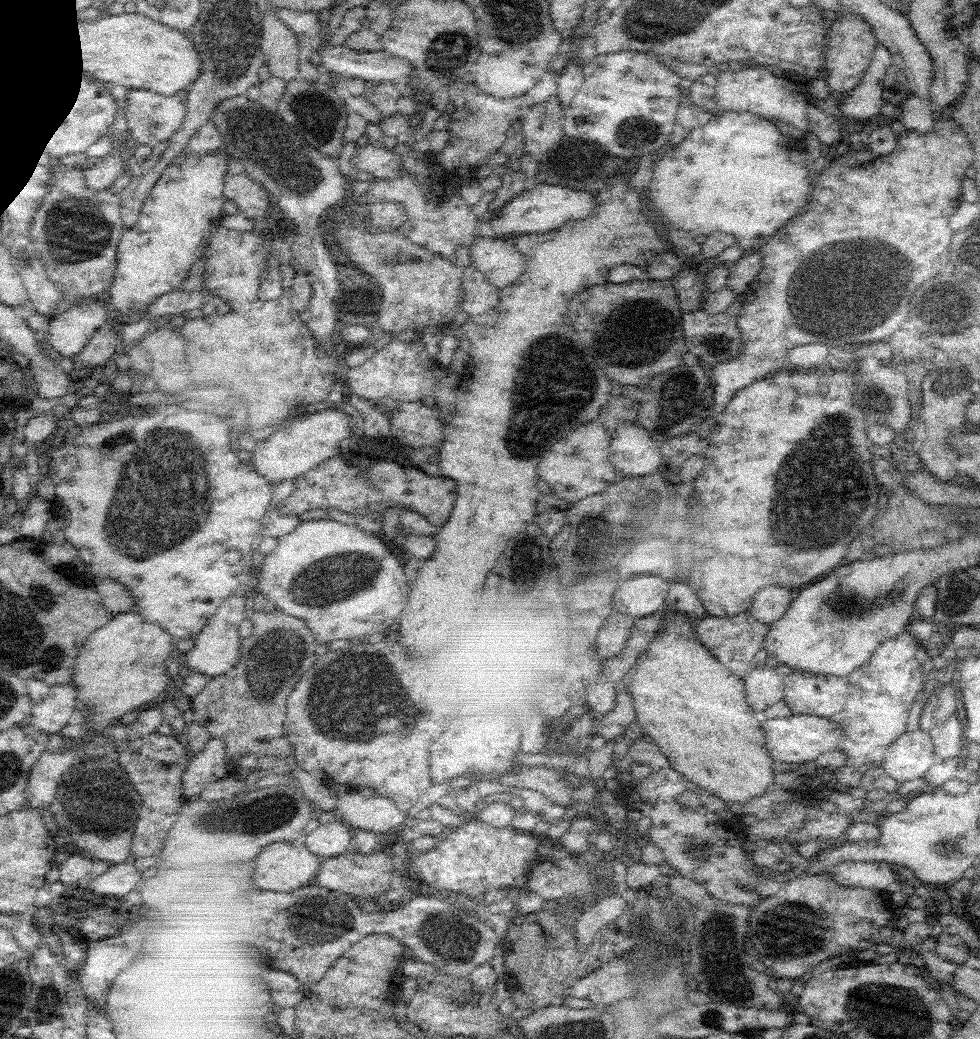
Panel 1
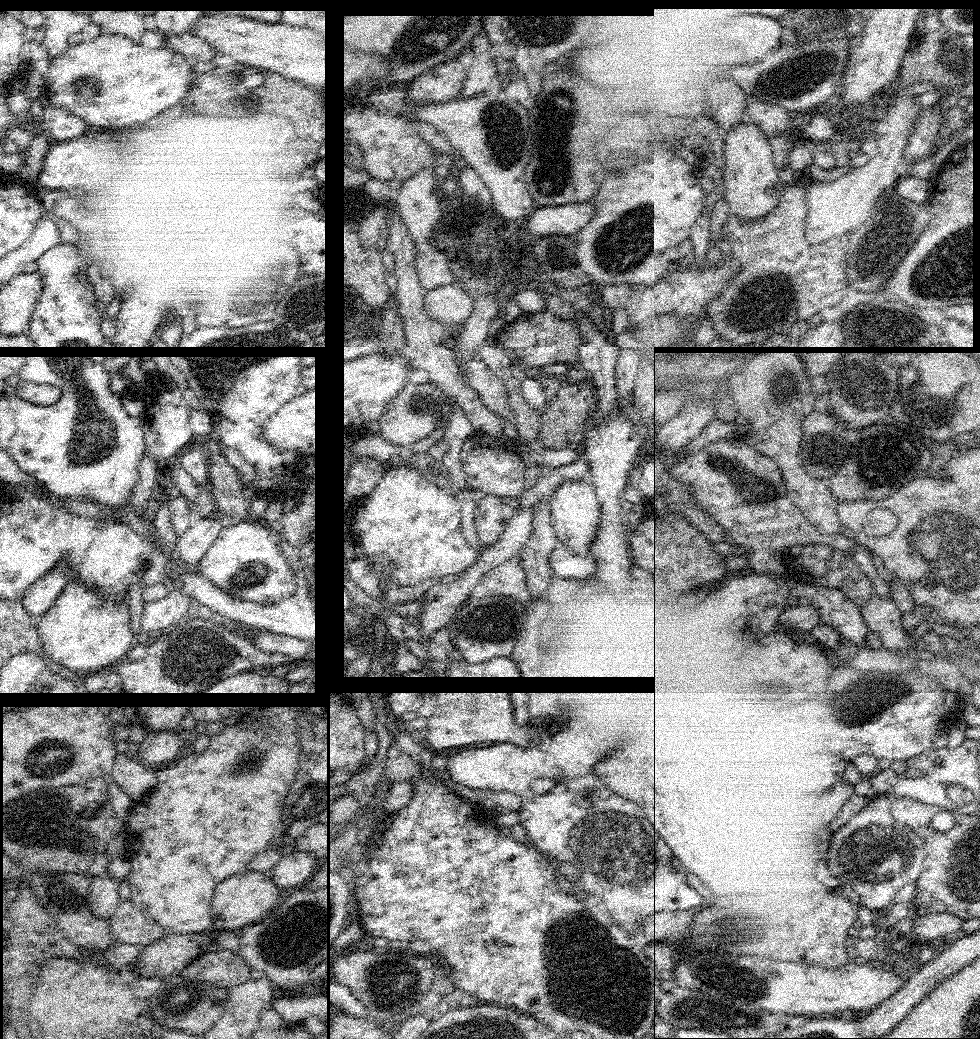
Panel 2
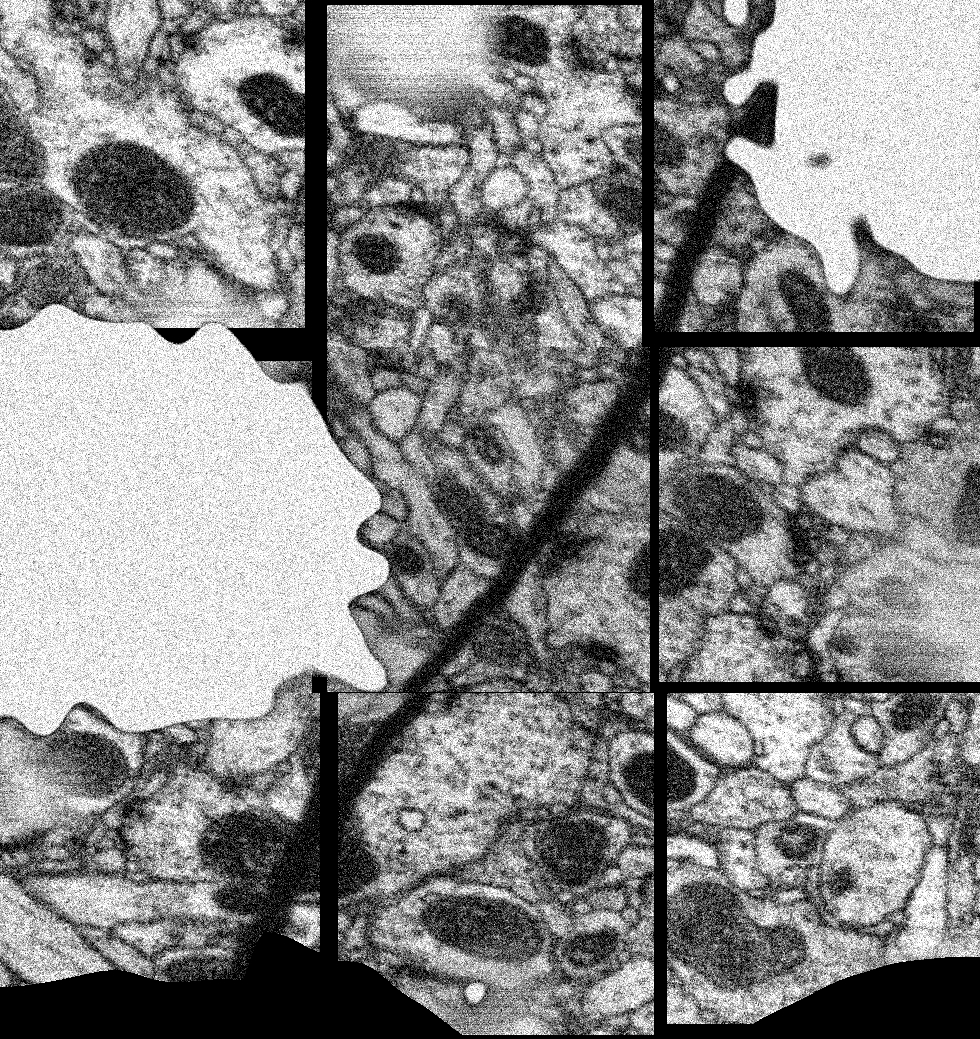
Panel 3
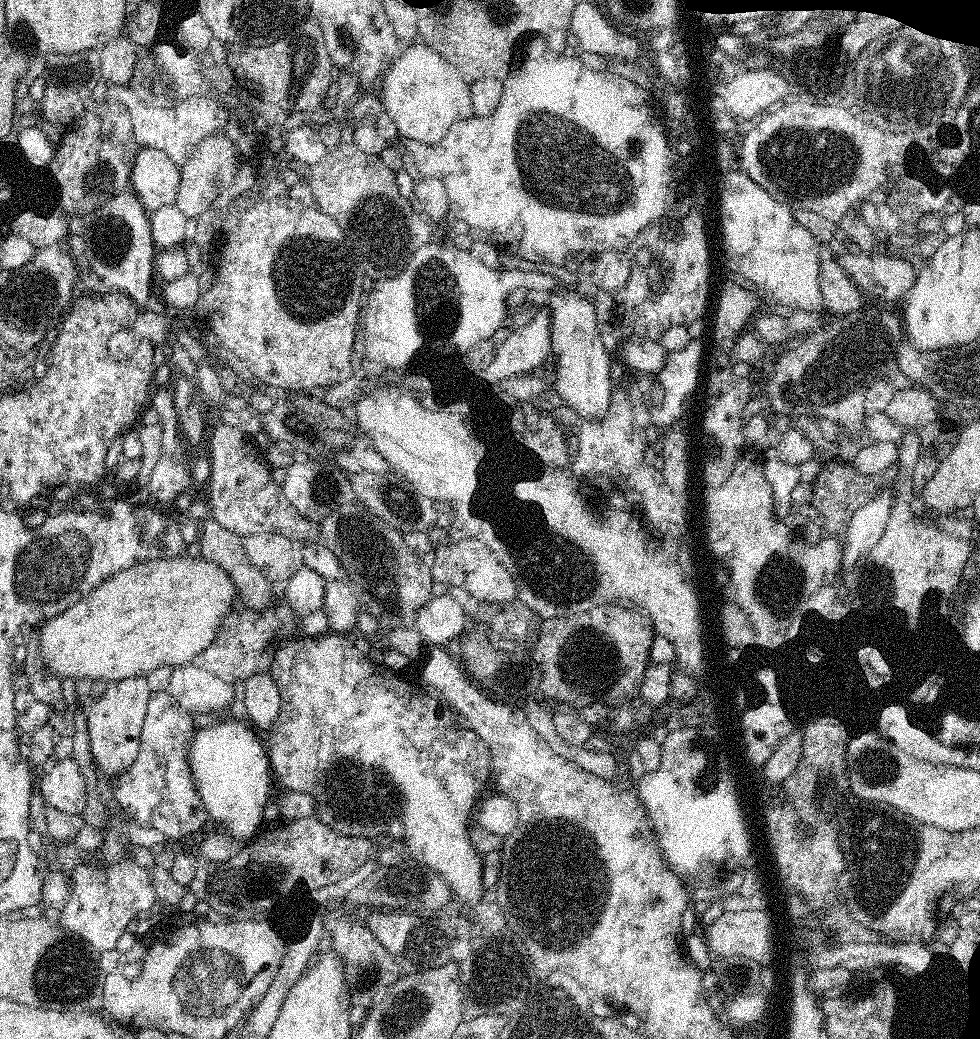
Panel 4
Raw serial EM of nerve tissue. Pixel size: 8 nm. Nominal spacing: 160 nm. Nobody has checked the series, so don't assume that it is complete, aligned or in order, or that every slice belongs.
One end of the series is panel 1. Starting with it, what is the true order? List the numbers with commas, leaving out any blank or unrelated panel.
1, 4, 3, 2

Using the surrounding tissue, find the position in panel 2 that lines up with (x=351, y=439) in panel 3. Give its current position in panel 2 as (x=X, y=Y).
(x=611, y=514)

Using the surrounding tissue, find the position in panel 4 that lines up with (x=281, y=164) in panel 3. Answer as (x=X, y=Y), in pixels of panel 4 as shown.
(x=633, y=753)

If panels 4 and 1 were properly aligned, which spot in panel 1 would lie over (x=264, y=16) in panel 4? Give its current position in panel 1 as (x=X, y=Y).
(x=108, y=815)

